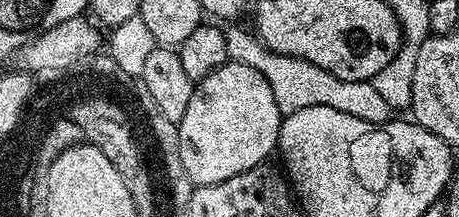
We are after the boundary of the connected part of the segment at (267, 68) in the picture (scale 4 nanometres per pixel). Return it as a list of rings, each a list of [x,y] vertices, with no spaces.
[[[240,22],[229,23],[224,28],[224,37],[226,38],[226,54],[231,63],[250,66],[254,70],[258,70],[258,74],[262,74],[262,78],[266,78],[266,82],[270,82],[270,90],[274,90],[274,102],[278,102],[278,110],[281,117],[294,114],[294,110],[306,110],[306,106],[330,106],[334,110],[342,110],[342,114],[350,114],[354,118],[362,118],[362,122],[370,122],[371,124],[387,124],[389,120],[393,119],[394,109],[382,99],[378,94],[378,90],[374,90],[370,80],[346,82],[342,78],[334,78],[334,74],[322,70],[322,66],[314,66],[314,62],[306,62],[297,56],[280,56],[276,52],[265,48],[255,31],[248,29],[247,32],[240,25]]]

